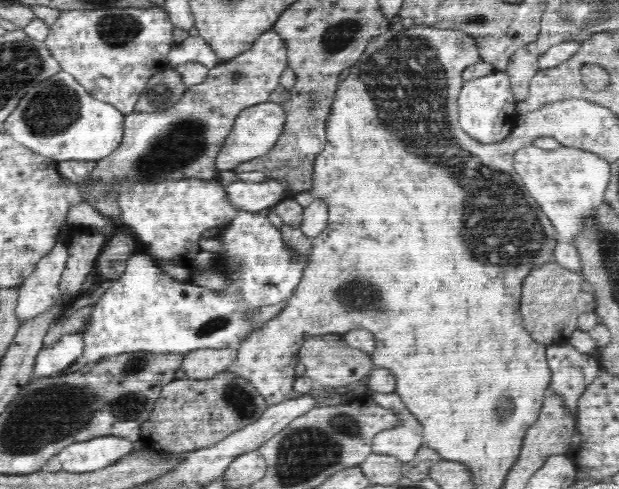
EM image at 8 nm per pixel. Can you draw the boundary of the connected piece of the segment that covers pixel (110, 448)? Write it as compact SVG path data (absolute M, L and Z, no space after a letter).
M107 435L67 445L57 455L62 470L86 473L108 467L132 449L133 442L129 439Z

